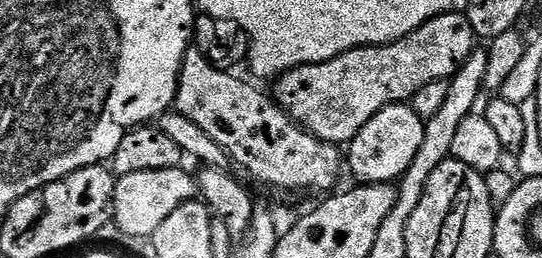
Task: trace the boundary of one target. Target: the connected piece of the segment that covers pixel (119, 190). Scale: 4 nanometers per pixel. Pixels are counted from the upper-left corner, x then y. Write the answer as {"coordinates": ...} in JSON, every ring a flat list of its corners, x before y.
{"coordinates":[[160,168,160,172,128,172,114,184,113,225,118,225,130,238,153,239,156,228,180,208,180,204,193,202,199,197,198,179,186,168]]}

